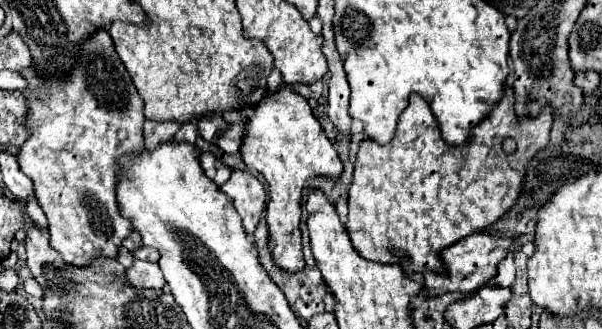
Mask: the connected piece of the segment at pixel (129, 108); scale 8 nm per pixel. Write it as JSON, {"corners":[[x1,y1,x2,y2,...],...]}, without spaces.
{"corners":[[97,31,87,39,87,43,81,45,75,69,67,81,43,81,37,77,33,67,23,69,21,75,29,83,23,93,29,101,27,127,31,129,31,137,21,147,17,159,23,173,33,179,35,197,47,215,51,247,59,251,67,263,77,267,85,267,99,257,117,259,117,251,123,245,123,239,133,233,133,223,125,219,117,207,117,163,127,155,139,155,145,151,145,117,143,99,139,97,121,59,117,57,109,33]]}

